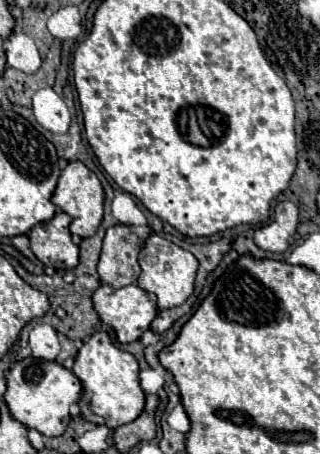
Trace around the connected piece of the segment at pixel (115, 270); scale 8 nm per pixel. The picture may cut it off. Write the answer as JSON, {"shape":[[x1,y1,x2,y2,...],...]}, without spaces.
{"shape":[[117,224,107,230,97,268,103,284,121,288,137,282,141,274,137,258,149,234,151,234,149,226]]}

